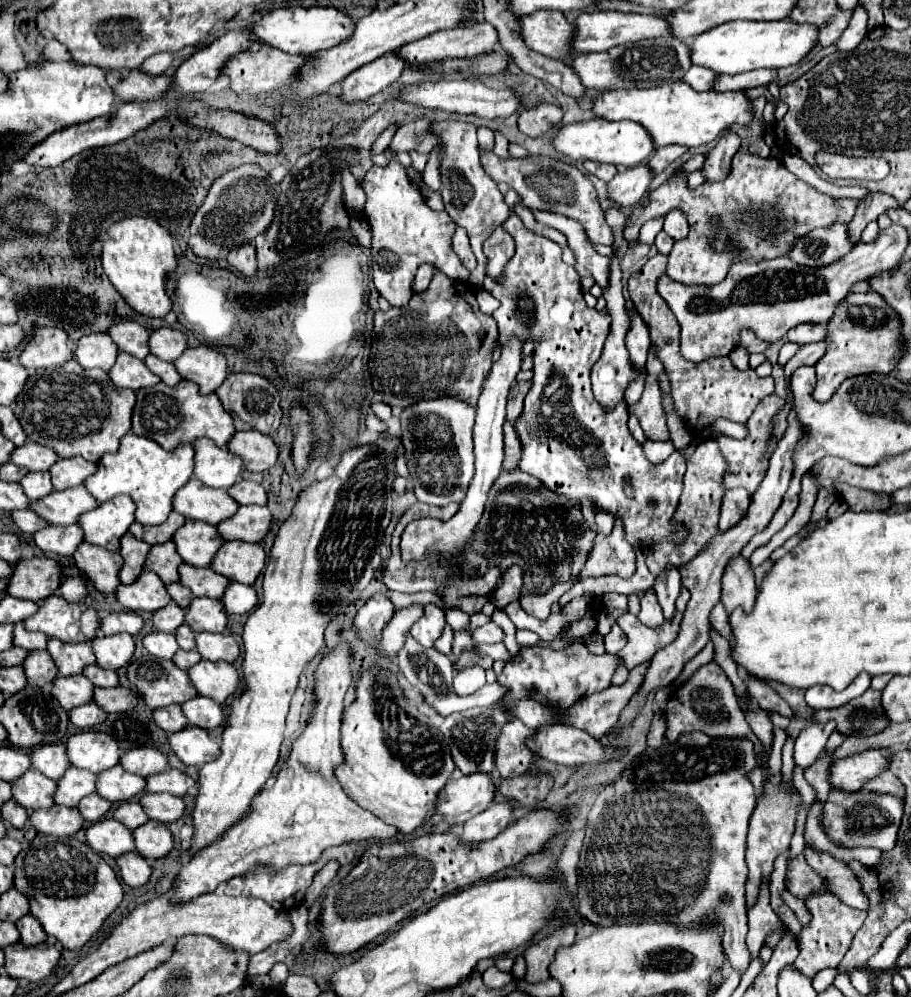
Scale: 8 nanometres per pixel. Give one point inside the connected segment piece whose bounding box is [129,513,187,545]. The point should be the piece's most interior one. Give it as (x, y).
(154, 535)

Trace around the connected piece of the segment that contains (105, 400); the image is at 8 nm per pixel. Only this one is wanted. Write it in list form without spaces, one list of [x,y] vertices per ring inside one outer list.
[[[69,361],[43,375],[33,373],[15,403],[15,415],[31,441],[55,449],[63,459],[81,455],[99,463],[105,453],[115,453],[121,437],[129,433],[135,401],[135,391],[115,387],[107,371],[83,369],[77,361]]]

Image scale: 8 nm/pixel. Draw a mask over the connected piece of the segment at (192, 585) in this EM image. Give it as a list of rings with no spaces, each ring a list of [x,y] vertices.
[[[183,563],[179,567],[179,575],[181,575],[181,583],[193,591],[193,597],[221,599],[225,593],[225,587],[229,585],[229,579],[215,573],[211,567],[199,569]]]

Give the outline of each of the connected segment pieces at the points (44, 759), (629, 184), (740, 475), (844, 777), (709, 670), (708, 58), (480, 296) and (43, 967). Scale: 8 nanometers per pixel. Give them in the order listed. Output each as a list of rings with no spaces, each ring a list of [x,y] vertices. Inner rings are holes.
[[[51,743],[51,745],[41,745],[31,753],[33,767],[39,769],[43,775],[51,779],[61,779],[65,771],[71,767],[71,761],[67,757],[67,749],[63,743]]]
[[[641,163],[637,167],[629,167],[623,173],[617,173],[607,183],[609,199],[621,207],[633,207],[649,191],[651,181],[653,181],[653,177],[645,163]]]
[[[767,395],[757,409],[753,411],[753,415],[747,421],[747,437],[745,439],[733,439],[727,435],[717,437],[717,445],[721,449],[721,455],[727,461],[727,471],[723,475],[723,489],[733,489],[733,487],[745,487],[751,493],[757,491],[761,479],[765,477],[765,469],[767,469],[767,461],[765,461],[765,451],[767,451],[767,441],[771,439],[771,425],[773,425],[773,415],[783,407],[783,397],[777,395]]]
[[[869,749],[861,755],[853,755],[841,761],[831,761],[831,769],[829,769],[831,789],[843,789],[845,793],[857,791],[871,777],[875,777],[875,773],[887,769],[889,757],[891,751],[887,749]]]
[[[715,661],[697,669],[695,675],[687,683],[683,683],[679,689],[675,689],[675,693],[671,695],[671,699],[667,703],[665,717],[667,717],[667,739],[669,741],[675,741],[675,737],[679,737],[681,733],[703,731],[711,737],[747,737],[755,743],[755,749],[759,749],[759,751],[763,749],[761,741],[755,739],[751,727],[745,721],[743,709],[739,707],[731,681],[723,673],[723,669],[719,669],[719,665],[715,665]]]
[[[731,21],[713,27],[689,45],[691,63],[711,69],[717,75],[737,75],[753,69],[781,69],[799,63],[815,45],[815,27],[793,21]]]
[[[483,289],[476,293],[476,300],[478,302],[479,309],[483,314],[492,315],[499,307],[499,301]]]
[[[45,943],[37,947],[11,945],[3,951],[7,953],[7,969],[5,969],[7,975],[27,981],[47,979],[61,957],[61,951],[55,945],[45,945]]]

